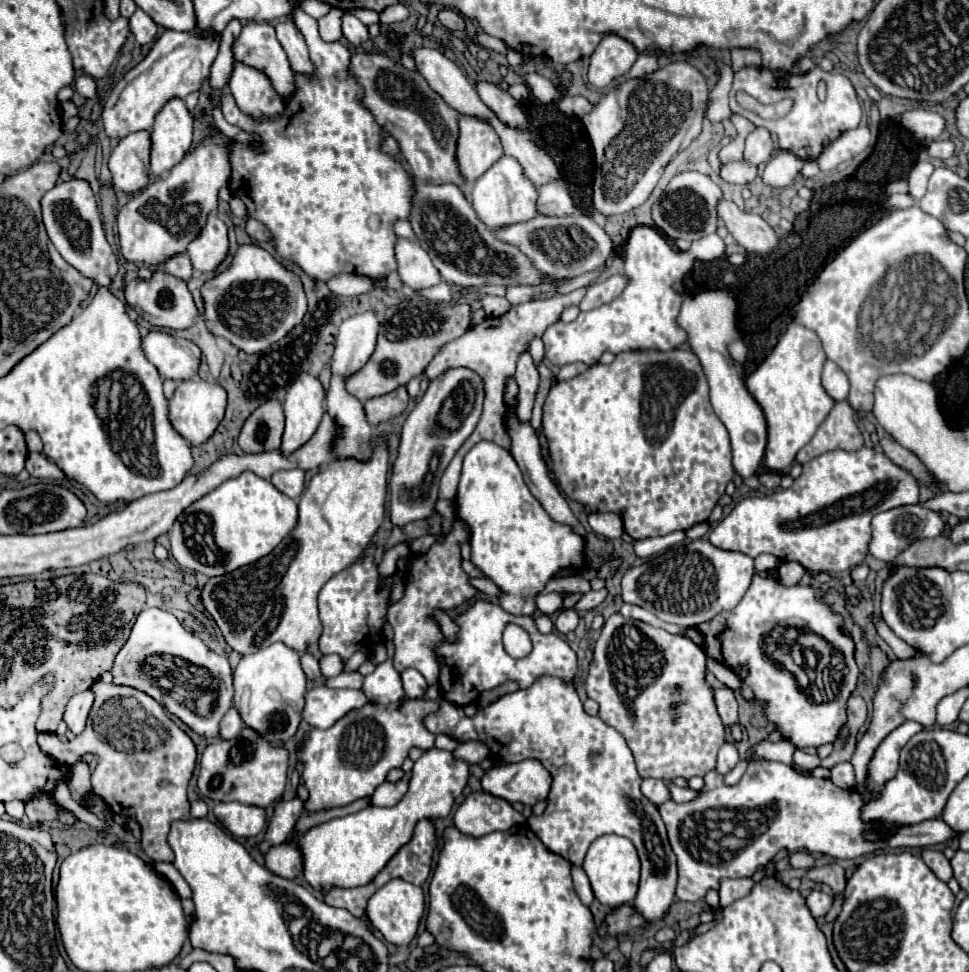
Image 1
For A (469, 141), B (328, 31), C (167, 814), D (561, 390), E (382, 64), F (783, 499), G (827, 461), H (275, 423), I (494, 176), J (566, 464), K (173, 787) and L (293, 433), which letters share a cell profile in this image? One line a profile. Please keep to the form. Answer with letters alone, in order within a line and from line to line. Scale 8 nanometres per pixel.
A
B
C K
D J
E
F G
H
I
L

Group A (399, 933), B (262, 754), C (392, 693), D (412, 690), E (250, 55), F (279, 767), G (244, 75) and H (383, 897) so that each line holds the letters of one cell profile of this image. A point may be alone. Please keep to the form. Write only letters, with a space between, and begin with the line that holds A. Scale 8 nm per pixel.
A H
B F
C
D
E
G

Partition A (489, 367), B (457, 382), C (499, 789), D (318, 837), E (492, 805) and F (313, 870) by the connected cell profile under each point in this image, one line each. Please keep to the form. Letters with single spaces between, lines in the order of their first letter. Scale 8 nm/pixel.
A
B
C
D F
E

